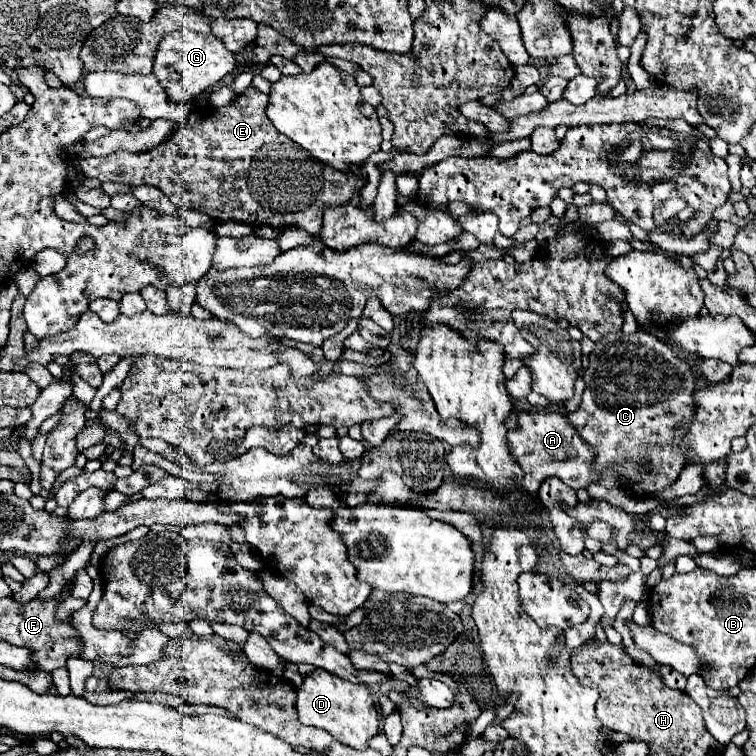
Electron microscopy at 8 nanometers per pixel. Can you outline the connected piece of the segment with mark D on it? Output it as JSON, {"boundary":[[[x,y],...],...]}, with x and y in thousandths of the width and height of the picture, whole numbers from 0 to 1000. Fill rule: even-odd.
{"boundary":[[[418,885],[402,896],[394,909],[392,938],[397,956],[429,964],[444,980],[474,993],[481,993],[487,988],[487,978],[500,972],[503,964],[503,935],[495,930],[489,909],[484,903],[463,903],[429,885]]]}

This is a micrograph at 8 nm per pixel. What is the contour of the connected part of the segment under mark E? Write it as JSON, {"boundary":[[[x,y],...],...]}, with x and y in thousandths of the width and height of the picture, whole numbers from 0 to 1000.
{"boundary":[[[328,115],[323,123],[299,142],[257,142],[246,160],[233,168],[233,173],[209,194],[193,202],[151,200],[140,208],[116,208],[106,210],[106,221],[114,234],[127,234],[132,239],[169,242],[175,247],[201,245],[209,247],[235,276],[254,276],[272,282],[283,292],[315,292],[333,300],[354,298],[365,306],[378,300],[394,300],[407,308],[426,306],[426,282],[437,274],[458,271],[468,255],[484,245],[471,229],[450,229],[437,218],[413,208],[405,197],[386,189],[357,165],[352,155],[352,139],[357,136],[354,126],[339,115]]]}

